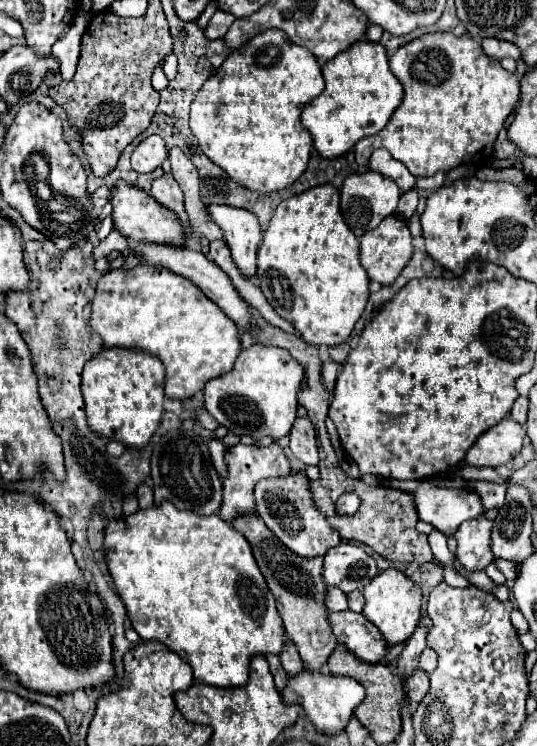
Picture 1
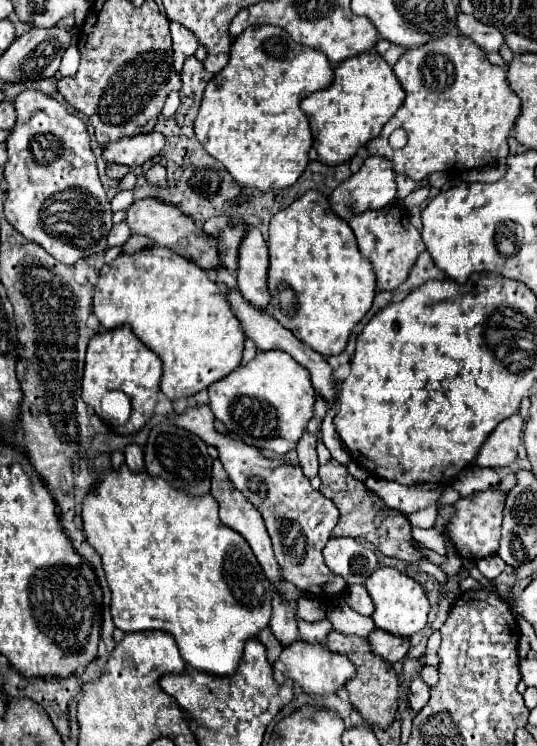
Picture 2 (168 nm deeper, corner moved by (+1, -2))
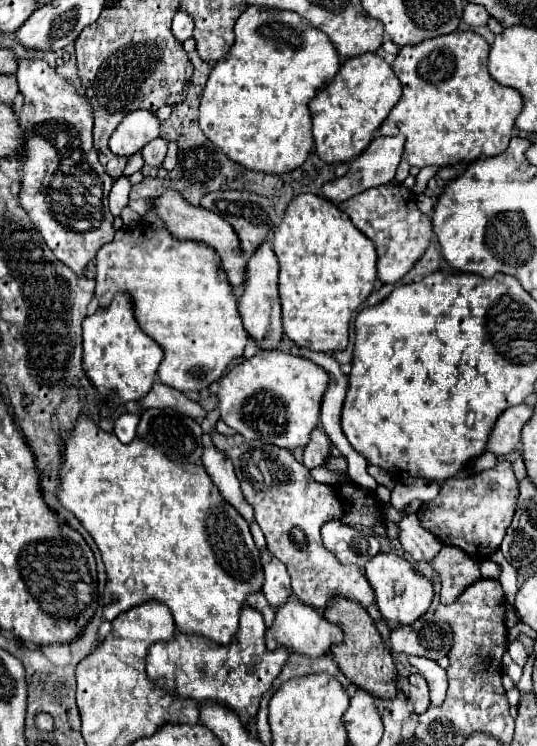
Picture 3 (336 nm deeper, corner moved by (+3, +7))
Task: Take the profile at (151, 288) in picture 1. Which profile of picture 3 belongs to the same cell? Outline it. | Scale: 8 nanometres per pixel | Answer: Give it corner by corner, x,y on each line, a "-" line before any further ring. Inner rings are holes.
147,225
133,229
123,227
115,233
111,243
99,249
95,281
95,297
99,299
101,307
107,307
115,293
127,293
131,297
137,323
165,351
165,357
159,365
159,379
169,387
179,391
201,391
219,381
227,365
243,355
247,345
247,331
241,323
239,303
233,295
233,287
229,285
221,267
221,259
213,247
199,241
179,241
171,237
167,229
151,229

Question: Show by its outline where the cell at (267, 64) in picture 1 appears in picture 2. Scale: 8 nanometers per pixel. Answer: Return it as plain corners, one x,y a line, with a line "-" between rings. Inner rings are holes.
279,26
247,28
233,40
227,66
209,80
203,92
201,108
195,118
195,136
199,138
203,148
215,160
219,160
241,186
257,188
263,192
287,188
295,184
303,174
309,162
309,150
313,146
309,120
299,104
305,96
327,88
331,80
333,68
323,52
297,44

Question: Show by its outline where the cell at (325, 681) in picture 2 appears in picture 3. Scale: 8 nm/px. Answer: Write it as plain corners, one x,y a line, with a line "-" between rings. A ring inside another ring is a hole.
287,601
275,611
275,621
271,627
267,627
265,641
269,651
277,647
289,647
307,657
321,657
331,651
331,645
343,641
343,633
335,623
327,623
327,619
315,607
301,601

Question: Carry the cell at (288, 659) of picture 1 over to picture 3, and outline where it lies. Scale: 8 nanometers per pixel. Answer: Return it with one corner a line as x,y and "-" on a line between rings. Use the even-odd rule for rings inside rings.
269,549
261,551
261,565
263,565
263,593
273,609
283,605
291,599
291,585
289,585
289,573
283,567
283,563
269,553

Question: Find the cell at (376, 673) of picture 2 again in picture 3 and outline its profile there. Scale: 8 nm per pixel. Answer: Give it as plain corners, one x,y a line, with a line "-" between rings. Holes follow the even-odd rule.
333,595
331,603
325,607
323,615
325,615
327,621
331,621
331,623
335,623
343,629
343,643
331,647
331,653
337,661
339,669
345,673
345,677
353,685
369,691
371,695
375,695
379,699
393,699
397,695
397,687
395,687
397,669
395,669
395,663
393,663
391,651
385,647
383,639
381,639
373,619
361,607
361,603
345,599
341,595

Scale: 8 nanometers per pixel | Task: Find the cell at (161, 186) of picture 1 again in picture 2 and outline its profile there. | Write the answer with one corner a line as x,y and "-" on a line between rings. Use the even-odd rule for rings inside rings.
155,164
155,166
151,166
145,178
147,178
147,182
149,182
151,186
155,186
157,190
167,190
167,188
169,188
167,172
165,172
165,168
163,168
161,164

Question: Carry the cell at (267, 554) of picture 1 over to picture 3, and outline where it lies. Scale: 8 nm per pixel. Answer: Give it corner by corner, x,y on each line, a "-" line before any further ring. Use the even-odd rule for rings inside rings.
207,433
203,435
203,457
201,459
203,459
203,467
207,469
215,485
221,489
223,499
227,499
227,503
231,503
247,521
251,521
253,509
243,499
243,493
239,489
239,479
235,477
235,471
233,471
233,463
231,459
227,459
223,451
219,451
213,445
213,439

